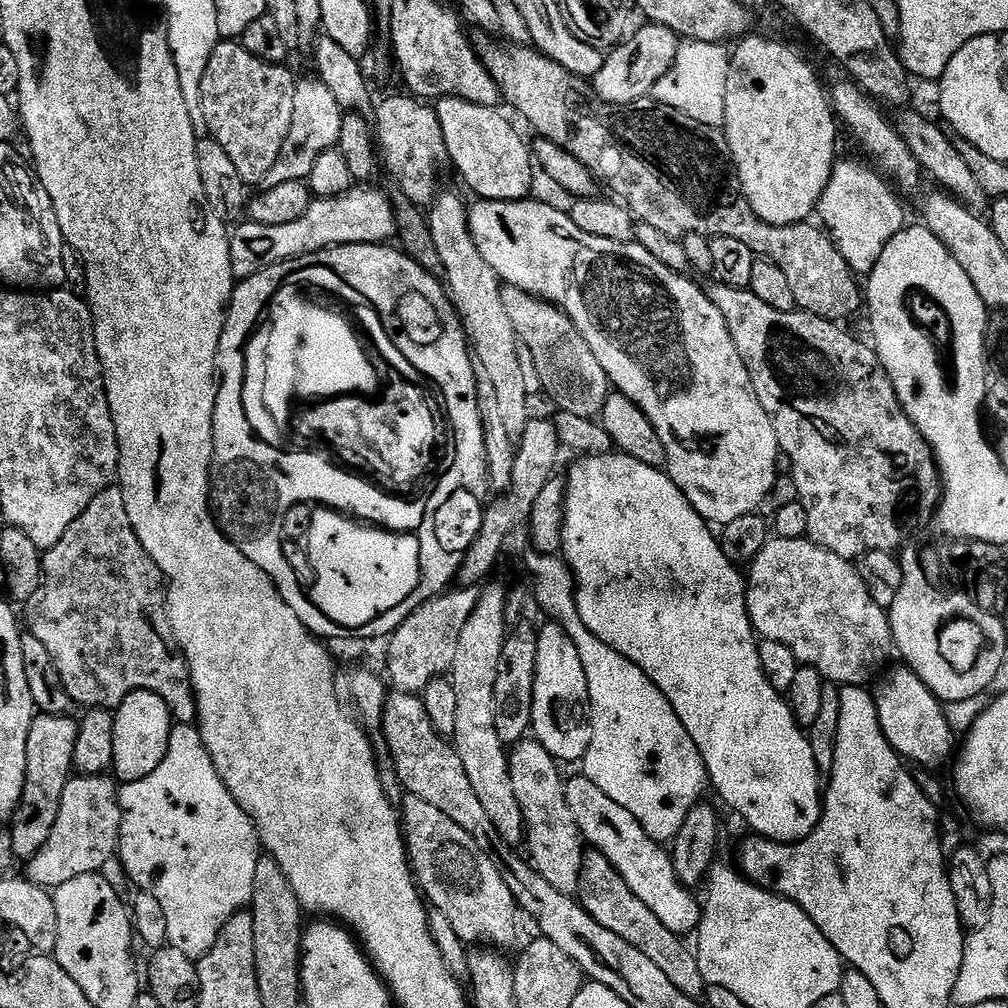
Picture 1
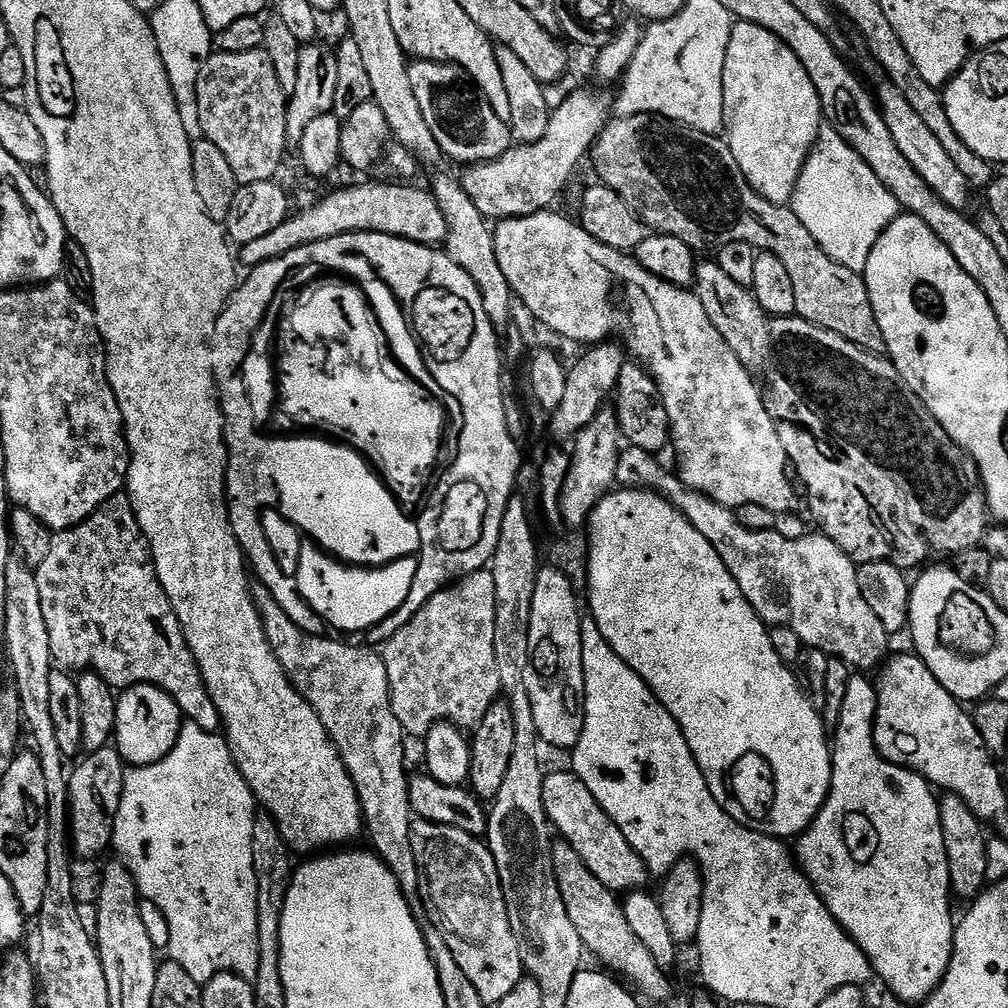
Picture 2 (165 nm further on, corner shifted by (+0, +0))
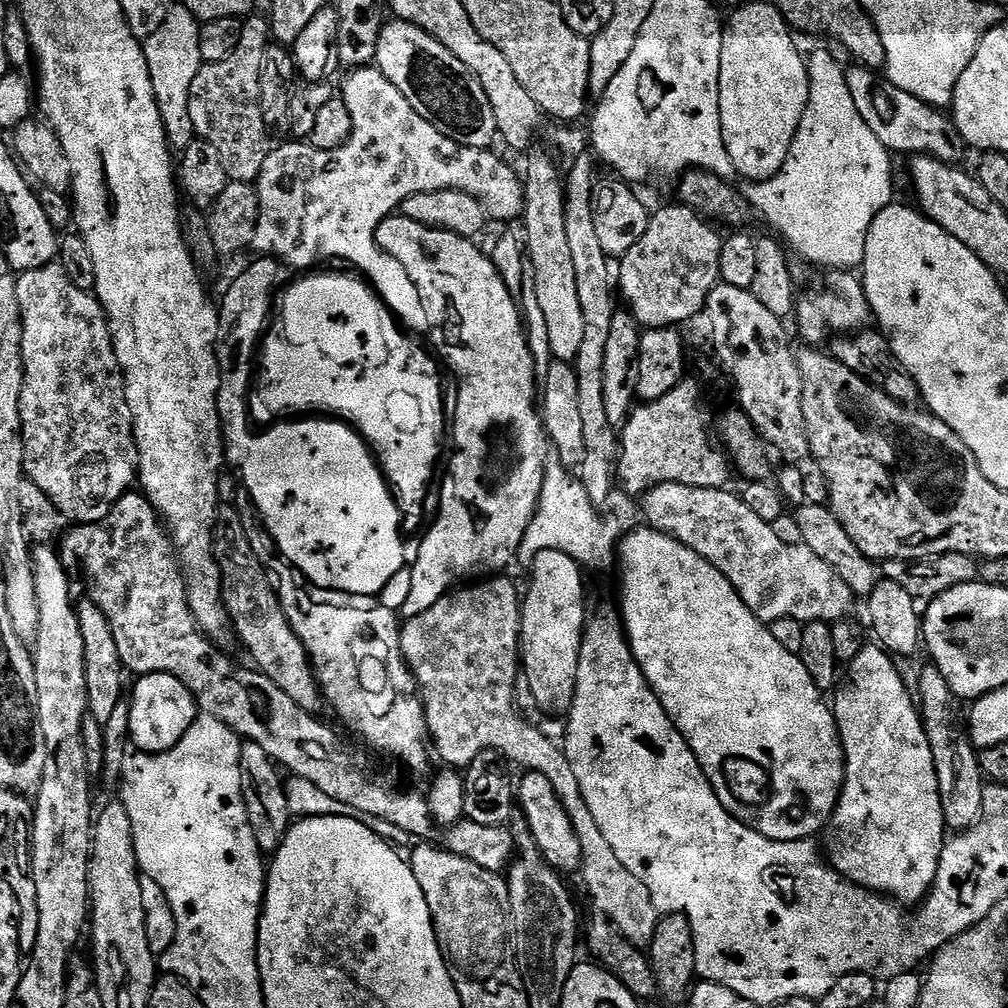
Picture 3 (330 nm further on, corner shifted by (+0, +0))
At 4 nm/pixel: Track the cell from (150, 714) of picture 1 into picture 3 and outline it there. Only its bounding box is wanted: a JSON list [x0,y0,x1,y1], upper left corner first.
[130,674,198,752]

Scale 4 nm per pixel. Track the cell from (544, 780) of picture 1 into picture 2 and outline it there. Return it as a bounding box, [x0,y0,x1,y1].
[552,843,674,1002]

